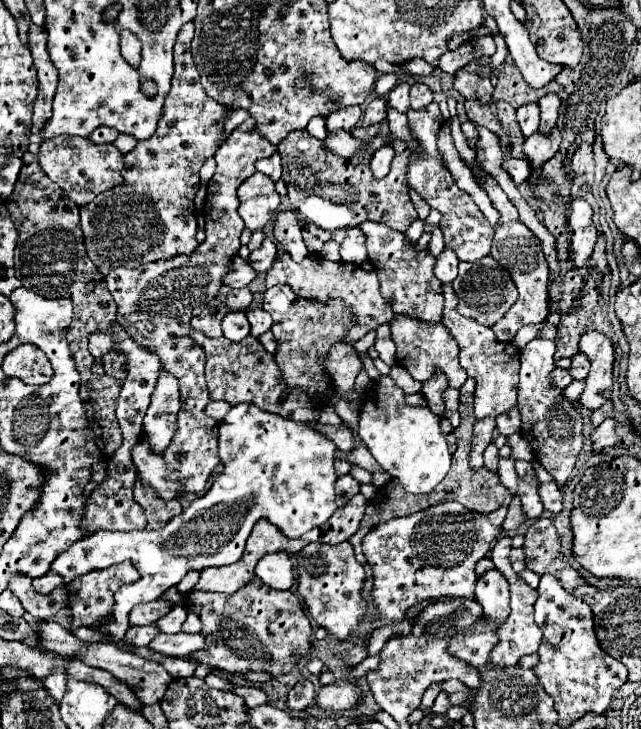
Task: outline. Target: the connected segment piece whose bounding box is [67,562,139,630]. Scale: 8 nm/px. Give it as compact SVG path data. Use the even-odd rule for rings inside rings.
M121 562L121 564L115 564L107 570L93 570L87 576L73 580L67 586L69 598L71 598L69 608L73 610L73 616L75 616L71 630L75 630L79 626L87 626L87 628L99 626L113 610L113 594L119 590L119 586L131 584L131 582L137 582L137 580L139 580L139 572L131 566L131 562Z

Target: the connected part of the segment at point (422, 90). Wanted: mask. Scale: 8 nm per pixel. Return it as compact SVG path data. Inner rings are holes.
M413 84L411 86L411 108L421 110L431 102L433 102L433 92L425 84Z

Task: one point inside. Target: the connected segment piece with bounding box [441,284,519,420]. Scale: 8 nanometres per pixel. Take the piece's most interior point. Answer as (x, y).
(495, 365)

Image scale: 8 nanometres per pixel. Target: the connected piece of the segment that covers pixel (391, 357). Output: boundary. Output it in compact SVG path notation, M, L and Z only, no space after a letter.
M381 324L381 328L377 328L377 340L375 340L375 348L379 352L379 358L393 366L395 364L395 344L391 340L391 334L389 334L389 324Z

